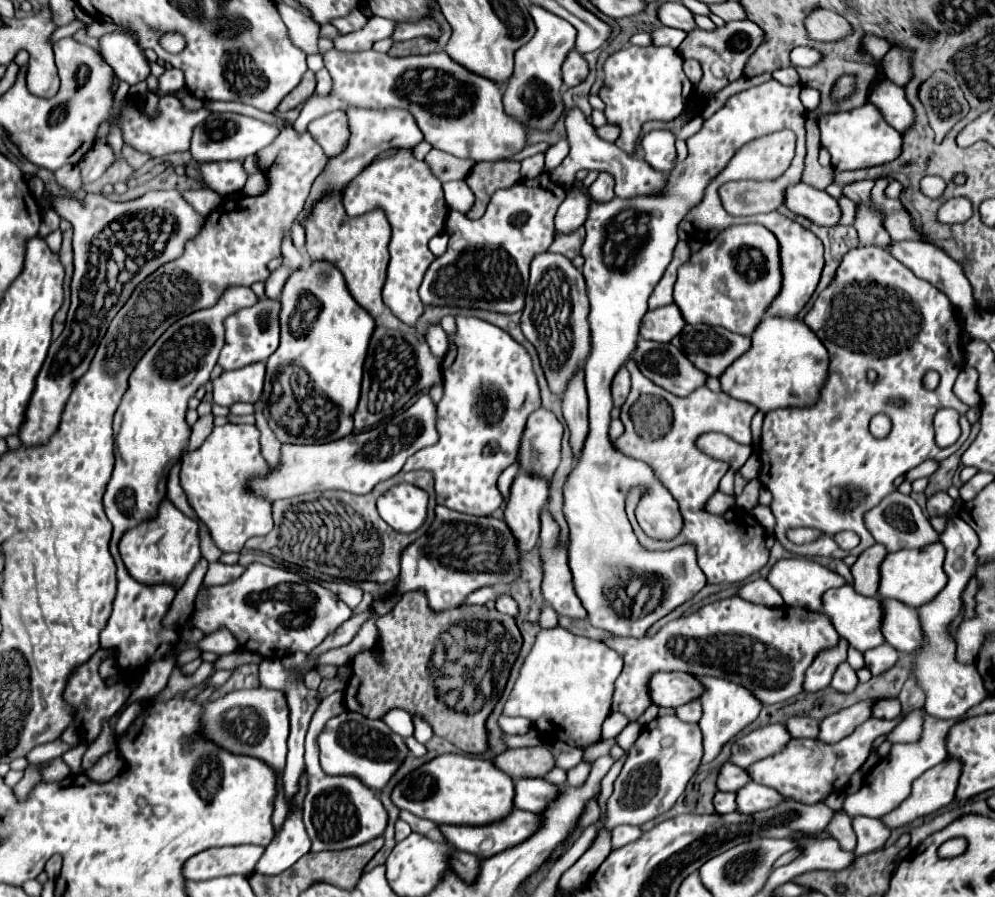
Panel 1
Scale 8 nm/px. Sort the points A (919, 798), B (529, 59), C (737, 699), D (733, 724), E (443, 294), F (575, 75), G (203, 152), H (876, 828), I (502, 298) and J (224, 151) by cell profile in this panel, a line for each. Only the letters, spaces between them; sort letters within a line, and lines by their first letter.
A
B
C D
E I
F
G J
H

